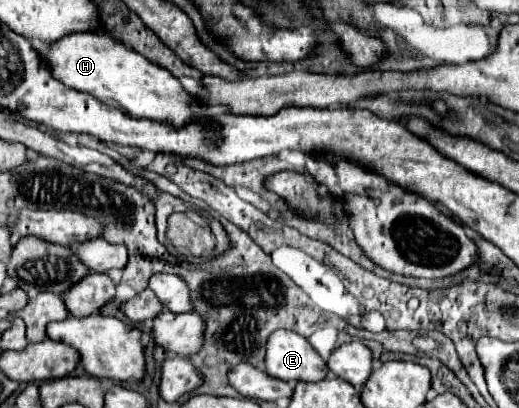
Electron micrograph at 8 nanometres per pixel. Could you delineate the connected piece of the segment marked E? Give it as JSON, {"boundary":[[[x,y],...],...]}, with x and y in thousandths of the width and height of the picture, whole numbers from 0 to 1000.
{"boundary":[[[534,806],[514,836],[511,904],[541,934],[611,939],[634,919],[630,890],[595,846],[588,826],[565,811]]]}

